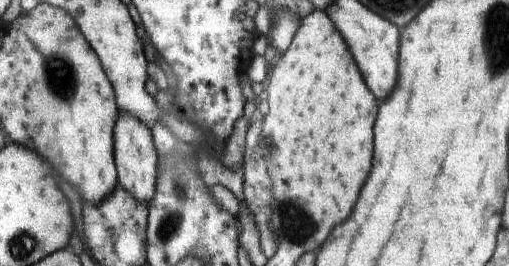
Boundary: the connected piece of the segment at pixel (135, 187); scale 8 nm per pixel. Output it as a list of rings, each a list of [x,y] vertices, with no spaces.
[[[118,111],[117,121],[113,127],[113,145],[118,183],[125,187],[131,197],[139,199],[139,203],[149,204],[153,200],[157,185],[157,150],[153,143],[151,127],[135,119],[133,115]]]

